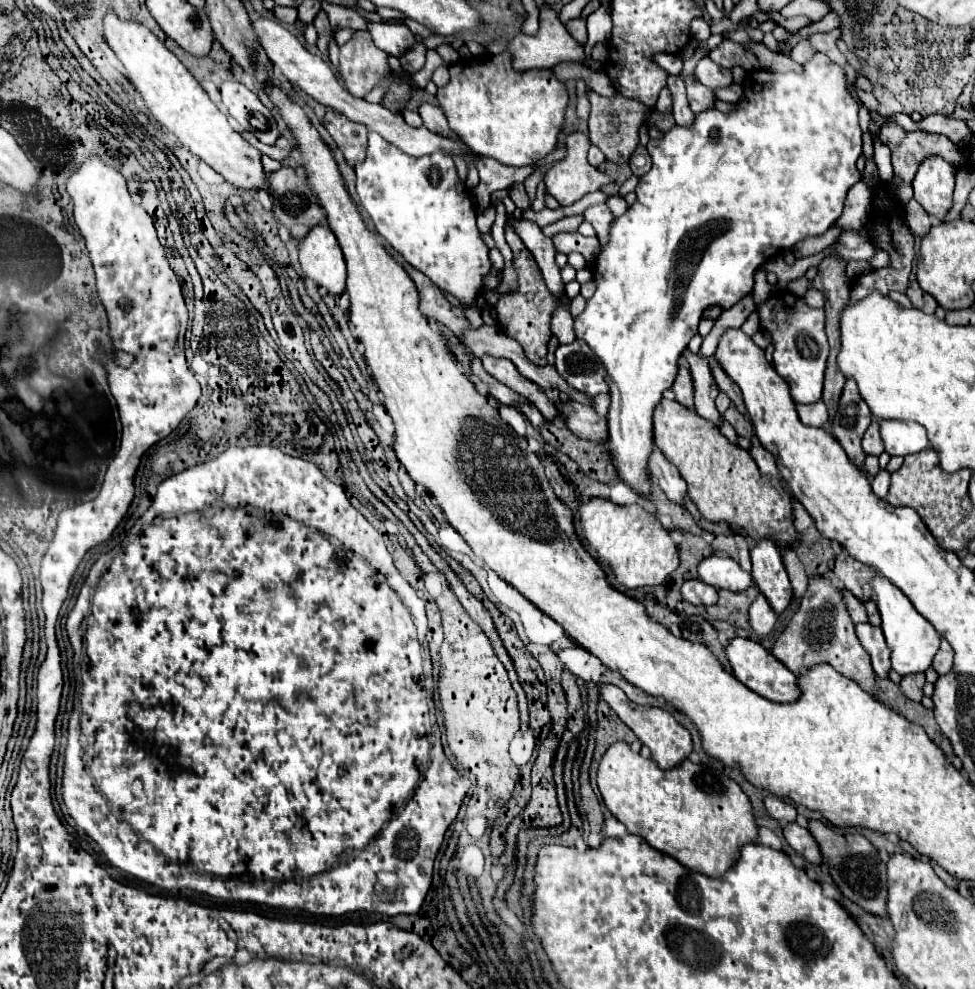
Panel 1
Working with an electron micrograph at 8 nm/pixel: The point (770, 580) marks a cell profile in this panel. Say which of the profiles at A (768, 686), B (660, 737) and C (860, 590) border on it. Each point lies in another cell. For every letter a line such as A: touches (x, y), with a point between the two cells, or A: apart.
A: apart
B: apart
C: apart

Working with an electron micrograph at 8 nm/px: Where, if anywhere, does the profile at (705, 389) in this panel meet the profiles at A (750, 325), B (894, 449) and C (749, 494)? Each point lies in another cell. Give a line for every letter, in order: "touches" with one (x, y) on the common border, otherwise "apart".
A: apart
B: apart
C: touches (706, 419)

